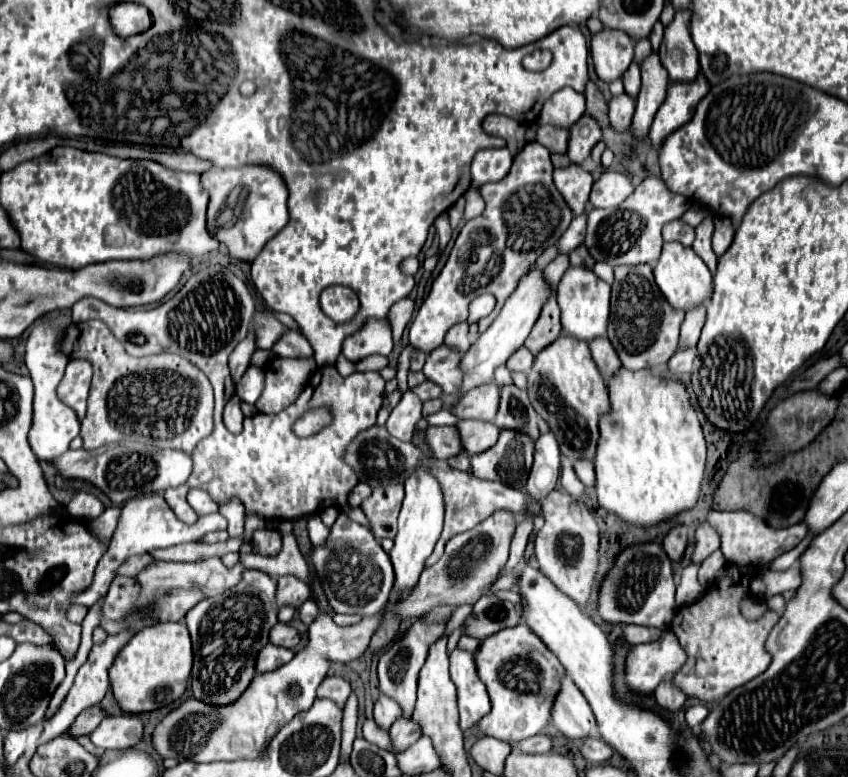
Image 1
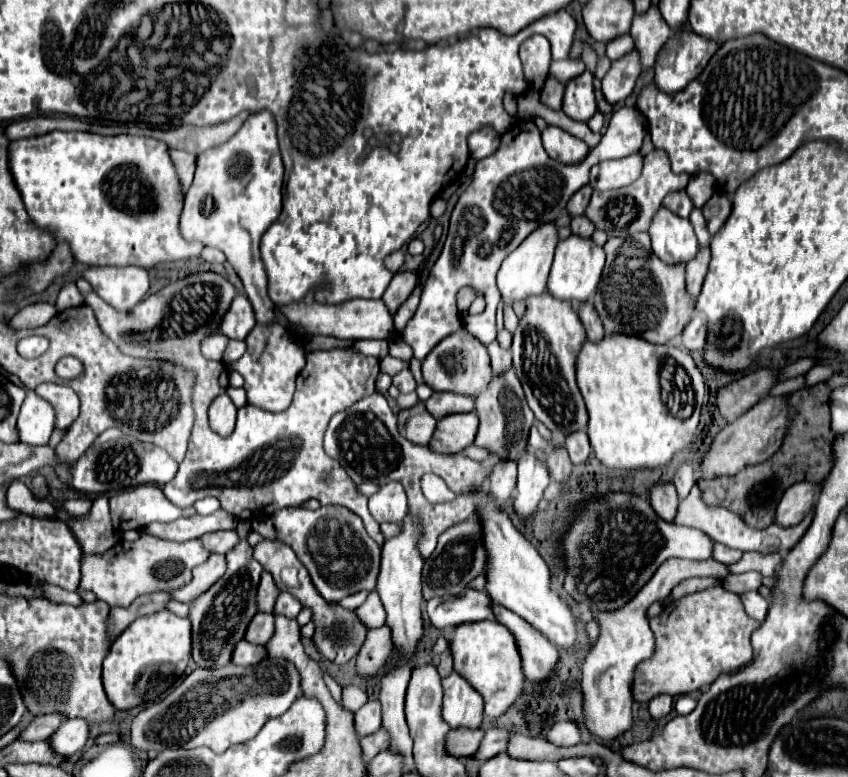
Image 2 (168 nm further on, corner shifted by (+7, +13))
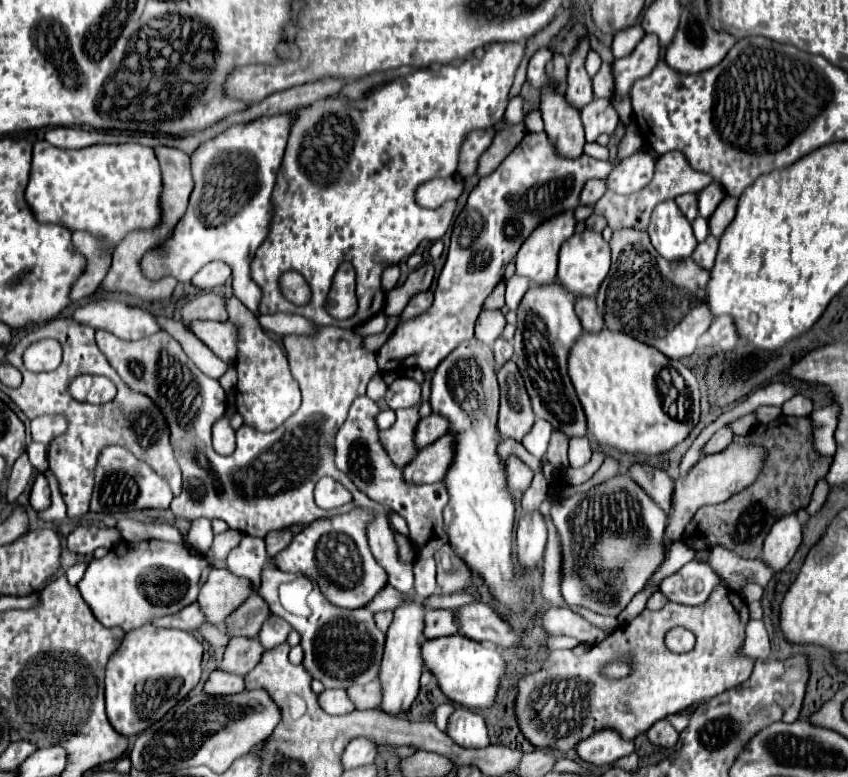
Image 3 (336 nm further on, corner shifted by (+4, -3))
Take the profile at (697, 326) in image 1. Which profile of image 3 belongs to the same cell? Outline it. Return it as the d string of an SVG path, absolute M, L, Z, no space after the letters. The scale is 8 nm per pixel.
M707 236L707 240L701 242L701 244L695 248L695 254L693 254L695 264L701 266L701 268L705 268L705 270L711 270L713 264L715 264L715 256L717 256L717 244L719 244L717 238Z

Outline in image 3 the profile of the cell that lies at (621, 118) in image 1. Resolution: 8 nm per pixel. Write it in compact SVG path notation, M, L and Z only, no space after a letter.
M645 36L635 52L625 58L613 60L613 98L627 98L635 80L645 78L659 60L659 42L655 36Z

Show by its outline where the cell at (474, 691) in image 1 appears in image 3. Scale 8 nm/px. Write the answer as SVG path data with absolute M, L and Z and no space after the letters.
M457 706L455 712L449 716L447 734L459 746L465 746L465 748L485 748L485 746L489 746L485 720L477 712L471 712L463 706Z

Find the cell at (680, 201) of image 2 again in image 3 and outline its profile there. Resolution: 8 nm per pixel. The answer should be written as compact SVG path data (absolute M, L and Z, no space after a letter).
M683 194L683 196L677 196L675 198L679 210L683 212L683 216L693 222L697 218L697 194Z

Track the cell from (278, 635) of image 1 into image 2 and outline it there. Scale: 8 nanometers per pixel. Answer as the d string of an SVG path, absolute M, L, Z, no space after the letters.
M258 612L248 624L244 640L250 644L266 644L272 638L272 632L274 632L274 616Z

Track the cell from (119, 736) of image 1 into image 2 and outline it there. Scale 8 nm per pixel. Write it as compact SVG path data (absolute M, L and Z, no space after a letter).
M74 718L74 720L64 720L58 730L48 738L48 744L54 754L58 756L72 756L74 752L82 750L86 740L90 736L86 720Z

